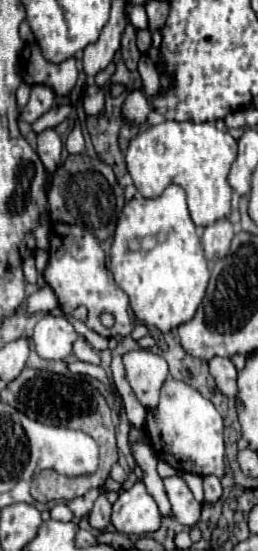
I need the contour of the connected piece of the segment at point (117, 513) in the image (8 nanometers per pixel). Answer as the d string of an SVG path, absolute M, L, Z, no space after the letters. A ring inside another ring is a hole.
M138 465L133 470L137 481L132 489L122 491L112 509L112 525L124 535L144 535L158 531L162 525L162 513L154 497L146 491L142 470Z

